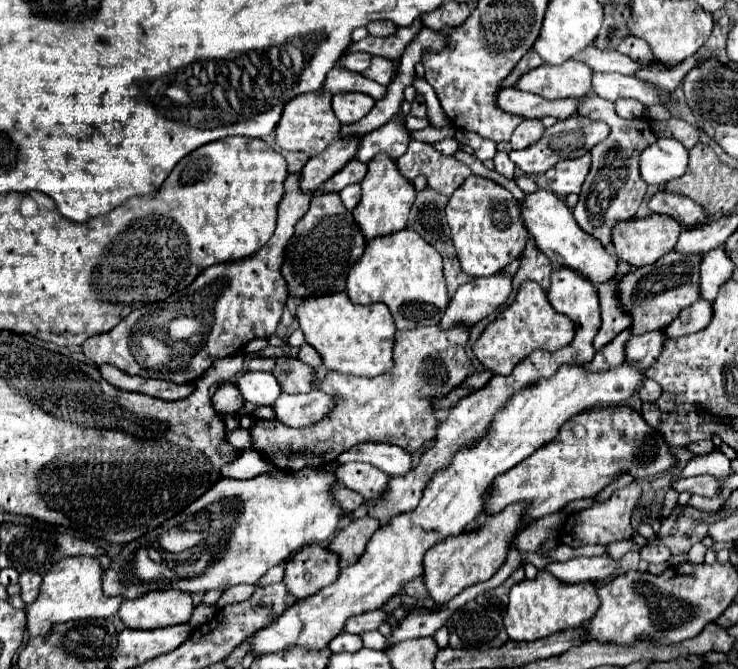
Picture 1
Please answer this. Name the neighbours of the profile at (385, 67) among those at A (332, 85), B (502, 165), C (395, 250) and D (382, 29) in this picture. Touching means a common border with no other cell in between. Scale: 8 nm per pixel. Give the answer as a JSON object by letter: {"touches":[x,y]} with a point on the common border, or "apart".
{"A":{"touches":[373,79]},"B":"apart","C":"apart","D":"apart"}

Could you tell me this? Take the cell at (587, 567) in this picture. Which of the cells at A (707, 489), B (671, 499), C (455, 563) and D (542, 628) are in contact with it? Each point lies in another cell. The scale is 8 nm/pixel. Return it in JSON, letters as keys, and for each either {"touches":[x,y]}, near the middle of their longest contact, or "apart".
{"A":"apart","B":"apart","C":"apart","D":{"touches":[568,583]}}

